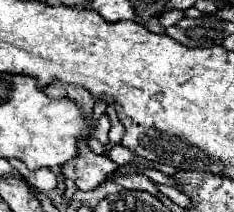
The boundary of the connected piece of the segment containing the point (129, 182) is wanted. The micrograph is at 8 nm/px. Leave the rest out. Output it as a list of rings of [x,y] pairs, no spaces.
[[[135,171],[135,173],[127,173],[125,177],[117,177],[115,175],[115,181],[121,185],[121,187],[127,187],[127,189],[139,189],[139,191],[147,191],[151,195],[161,195],[161,191],[157,189],[157,183],[153,183],[147,175],[143,175],[141,171]]]

